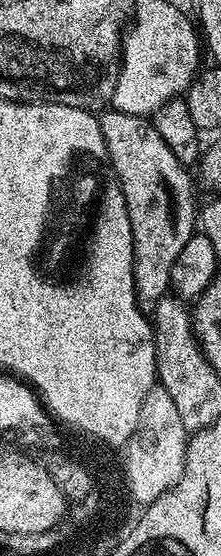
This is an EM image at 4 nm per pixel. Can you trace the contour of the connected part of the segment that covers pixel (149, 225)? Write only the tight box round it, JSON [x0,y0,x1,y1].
[99,110,199,310]

